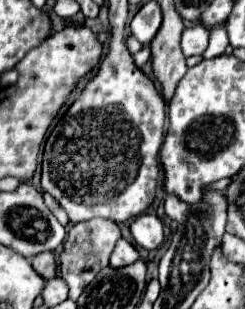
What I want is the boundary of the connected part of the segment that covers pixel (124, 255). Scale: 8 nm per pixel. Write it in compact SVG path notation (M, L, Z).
M119 240L113 254L111 254L111 266L113 268L121 268L121 266L129 266L135 260L139 260L139 252L127 242L127 240Z

